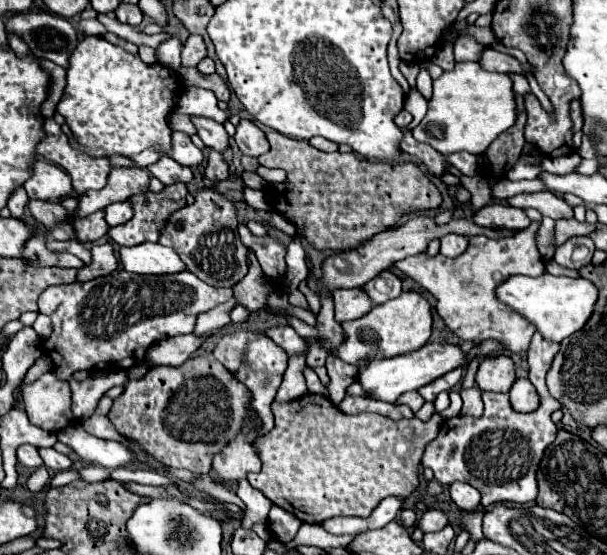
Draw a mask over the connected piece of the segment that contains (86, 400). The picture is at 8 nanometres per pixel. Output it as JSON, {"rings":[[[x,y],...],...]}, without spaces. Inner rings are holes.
{"rings":[[[114,371],[106,377],[90,377],[84,381],[68,379],[72,389],[72,415],[78,423],[84,423],[94,413],[100,397],[114,385],[124,385],[128,381],[128,371]]]}

